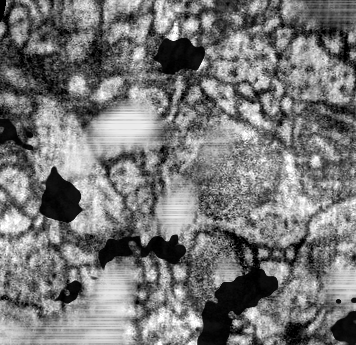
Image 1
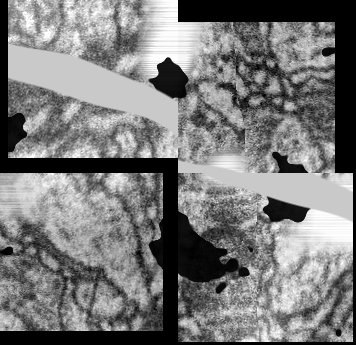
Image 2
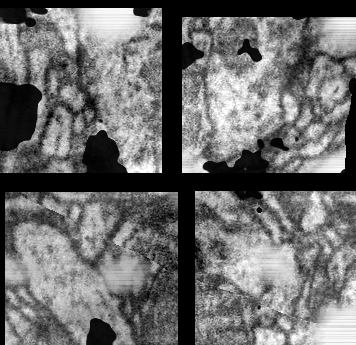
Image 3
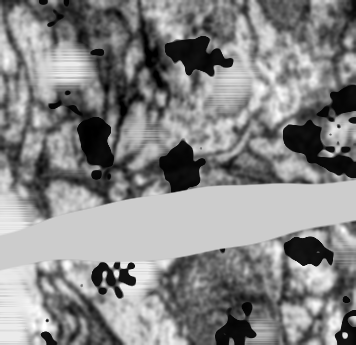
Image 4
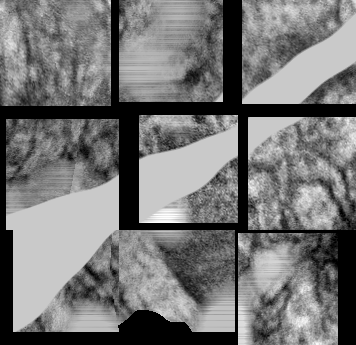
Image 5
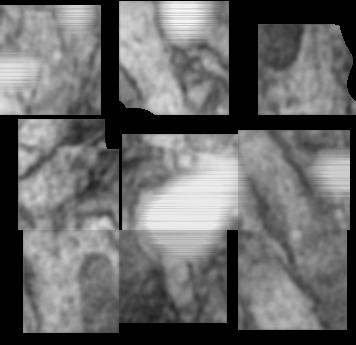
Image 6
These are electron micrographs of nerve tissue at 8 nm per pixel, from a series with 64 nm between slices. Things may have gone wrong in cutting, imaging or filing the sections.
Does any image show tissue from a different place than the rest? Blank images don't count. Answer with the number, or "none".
none

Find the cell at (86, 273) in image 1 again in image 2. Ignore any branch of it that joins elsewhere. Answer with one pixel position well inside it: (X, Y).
(84, 293)

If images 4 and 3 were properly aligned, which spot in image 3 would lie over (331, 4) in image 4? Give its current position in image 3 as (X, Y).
(286, 48)

